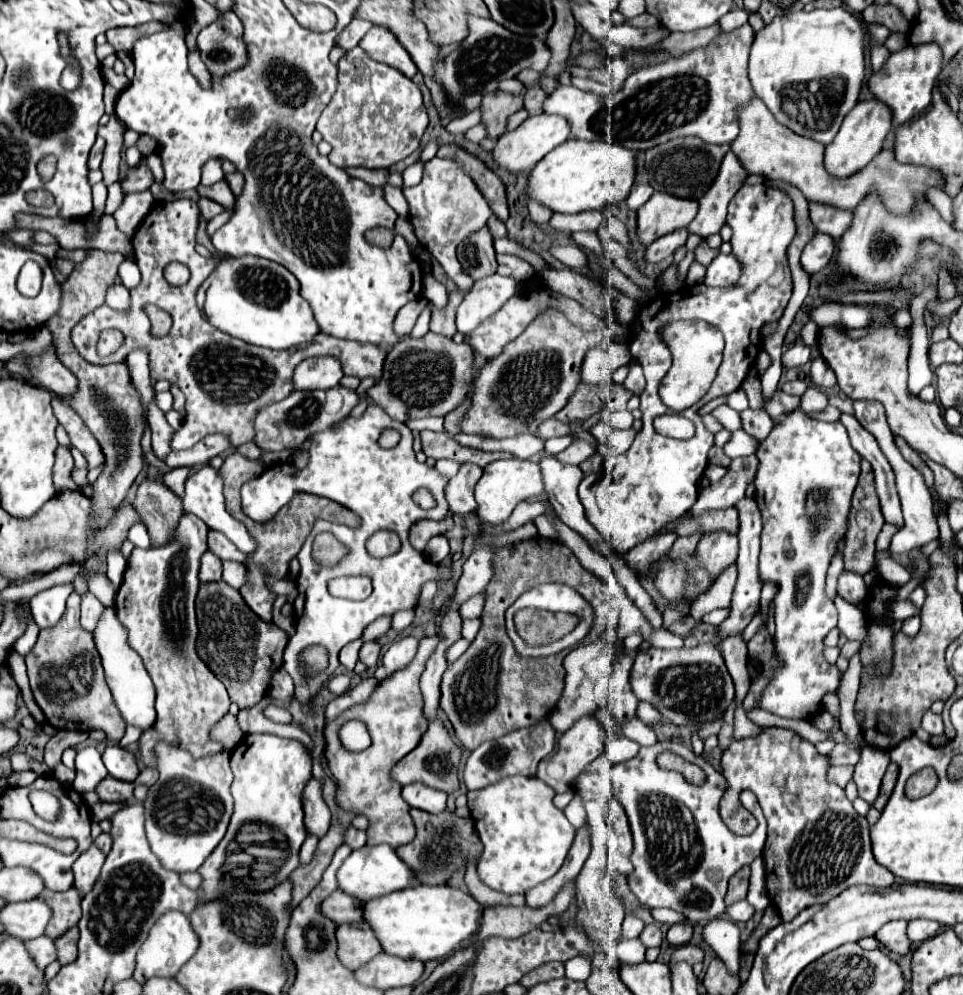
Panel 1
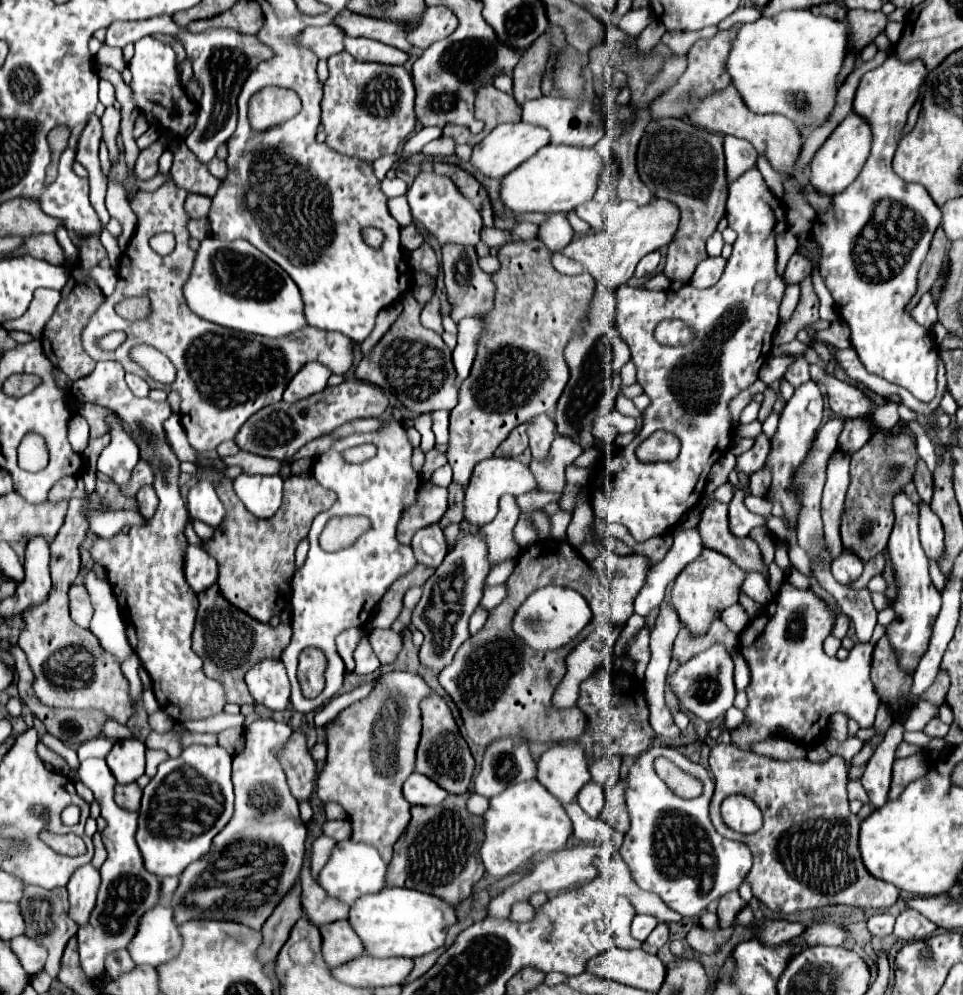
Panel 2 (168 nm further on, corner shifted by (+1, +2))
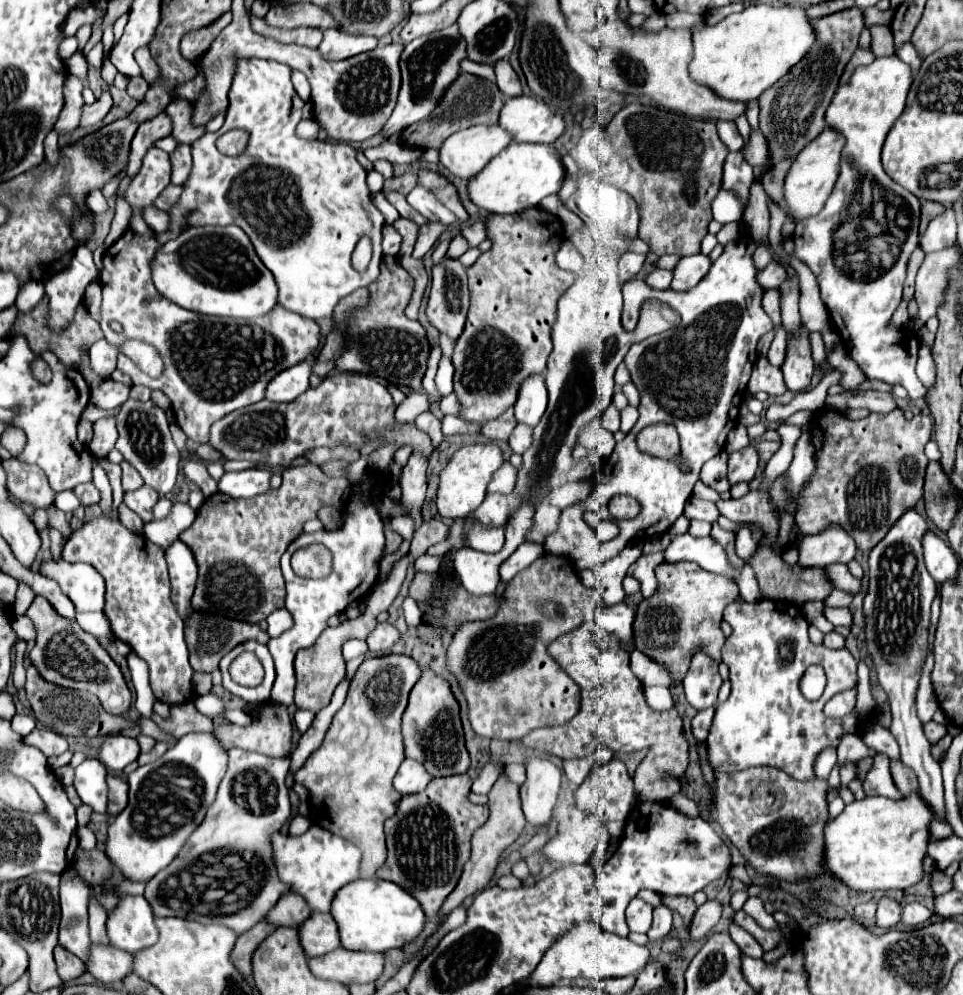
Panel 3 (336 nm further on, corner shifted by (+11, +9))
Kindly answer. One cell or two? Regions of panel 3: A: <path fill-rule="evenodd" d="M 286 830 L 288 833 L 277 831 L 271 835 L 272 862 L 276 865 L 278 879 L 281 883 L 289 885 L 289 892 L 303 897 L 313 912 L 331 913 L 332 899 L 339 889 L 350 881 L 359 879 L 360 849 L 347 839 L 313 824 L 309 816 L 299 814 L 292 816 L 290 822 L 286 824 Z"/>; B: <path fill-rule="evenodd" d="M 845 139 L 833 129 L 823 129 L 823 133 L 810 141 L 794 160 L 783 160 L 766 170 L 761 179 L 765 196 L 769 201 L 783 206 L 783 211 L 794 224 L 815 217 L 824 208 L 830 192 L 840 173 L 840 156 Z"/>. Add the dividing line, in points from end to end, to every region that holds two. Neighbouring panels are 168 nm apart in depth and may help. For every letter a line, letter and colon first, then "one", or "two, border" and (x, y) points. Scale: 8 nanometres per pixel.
A: two, border (312, 823), (306, 830), (297, 835), (288, 834)
B: two, border (792, 160), (783, 178), (782, 204)

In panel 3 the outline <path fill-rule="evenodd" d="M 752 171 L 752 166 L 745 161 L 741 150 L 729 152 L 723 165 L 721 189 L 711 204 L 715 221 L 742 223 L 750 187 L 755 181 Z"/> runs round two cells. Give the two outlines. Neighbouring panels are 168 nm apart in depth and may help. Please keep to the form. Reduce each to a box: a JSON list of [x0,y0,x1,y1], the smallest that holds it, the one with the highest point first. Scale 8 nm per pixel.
[[721,150,755,206],[711,188,743,222]]

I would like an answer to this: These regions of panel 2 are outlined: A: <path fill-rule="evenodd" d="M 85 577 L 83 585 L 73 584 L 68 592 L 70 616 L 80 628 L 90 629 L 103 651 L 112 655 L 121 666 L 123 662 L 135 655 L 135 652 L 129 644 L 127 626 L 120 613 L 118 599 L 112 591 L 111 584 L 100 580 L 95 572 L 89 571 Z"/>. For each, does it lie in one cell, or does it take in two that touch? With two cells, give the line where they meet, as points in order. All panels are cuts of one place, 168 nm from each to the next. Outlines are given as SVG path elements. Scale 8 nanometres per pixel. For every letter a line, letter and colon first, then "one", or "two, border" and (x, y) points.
A: two, border (83, 585), (88, 592), (93, 610), (88, 624), (89, 628)

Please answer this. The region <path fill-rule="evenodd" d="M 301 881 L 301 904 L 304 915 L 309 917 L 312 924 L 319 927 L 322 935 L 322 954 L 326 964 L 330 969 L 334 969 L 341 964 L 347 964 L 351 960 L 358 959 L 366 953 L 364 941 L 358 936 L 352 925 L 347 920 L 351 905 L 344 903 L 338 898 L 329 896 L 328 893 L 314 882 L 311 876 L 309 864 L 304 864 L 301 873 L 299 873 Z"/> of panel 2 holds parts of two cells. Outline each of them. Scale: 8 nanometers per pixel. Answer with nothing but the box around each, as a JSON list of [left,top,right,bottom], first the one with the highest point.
[[301,864,351,927],[319,919,366,969]]

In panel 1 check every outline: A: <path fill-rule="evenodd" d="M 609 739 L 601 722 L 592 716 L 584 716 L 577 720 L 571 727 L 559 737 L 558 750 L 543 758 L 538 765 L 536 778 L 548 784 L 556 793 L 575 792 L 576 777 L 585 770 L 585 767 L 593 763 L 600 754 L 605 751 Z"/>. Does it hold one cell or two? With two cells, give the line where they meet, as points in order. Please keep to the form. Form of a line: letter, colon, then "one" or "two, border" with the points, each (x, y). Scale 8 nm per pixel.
A: one

